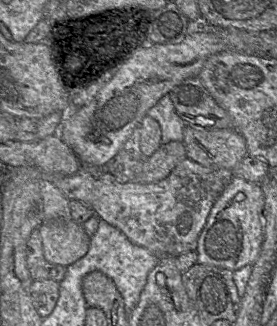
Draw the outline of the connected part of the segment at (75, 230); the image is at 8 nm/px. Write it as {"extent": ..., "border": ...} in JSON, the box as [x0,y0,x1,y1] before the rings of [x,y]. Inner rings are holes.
{"extent":[38,219,91,267],"border":[[[72,219],[43,222],[38,230],[44,257],[51,264],[68,267],[89,250],[91,236]]]}

